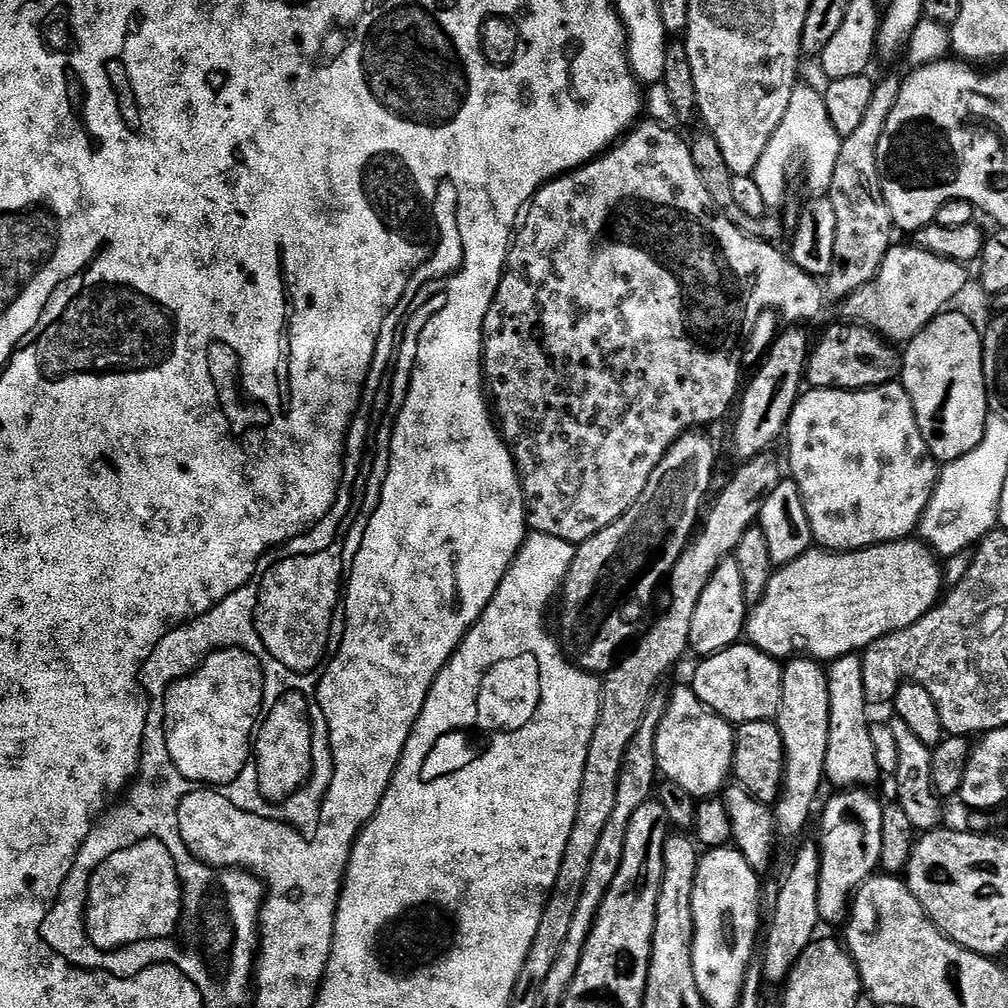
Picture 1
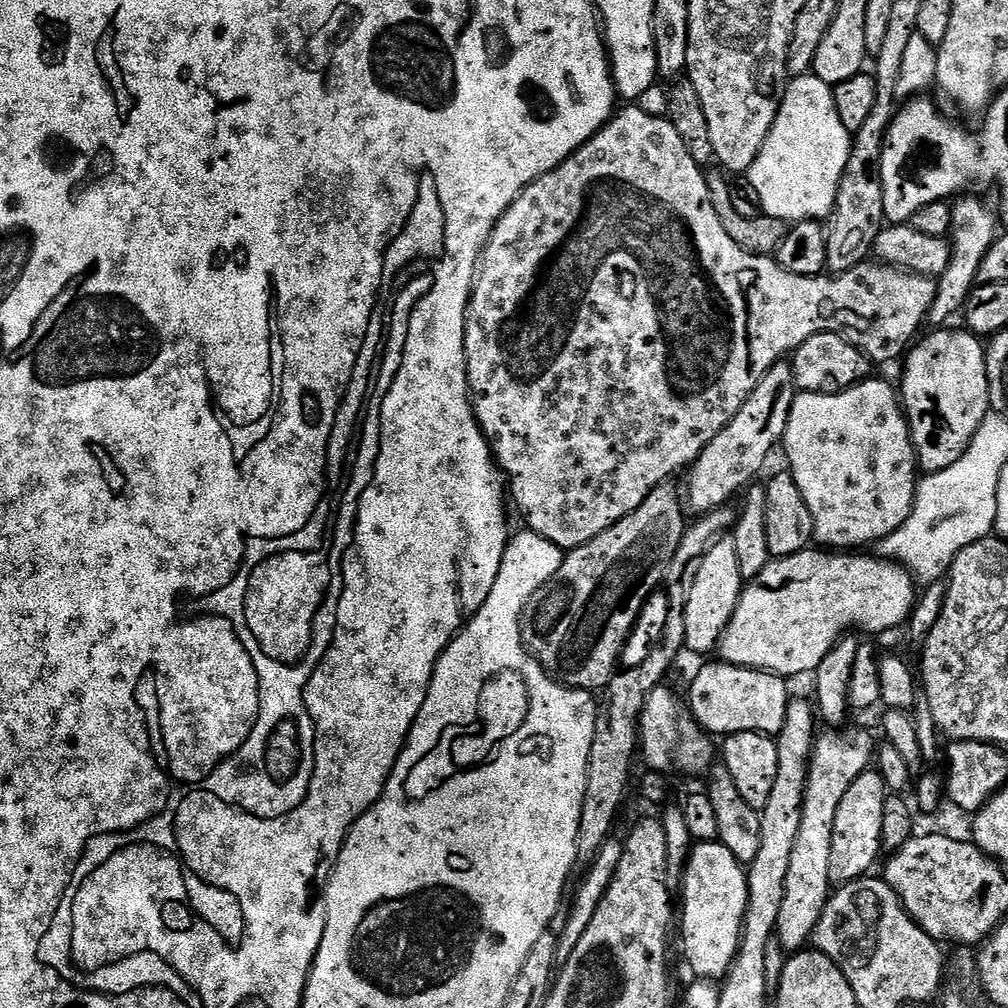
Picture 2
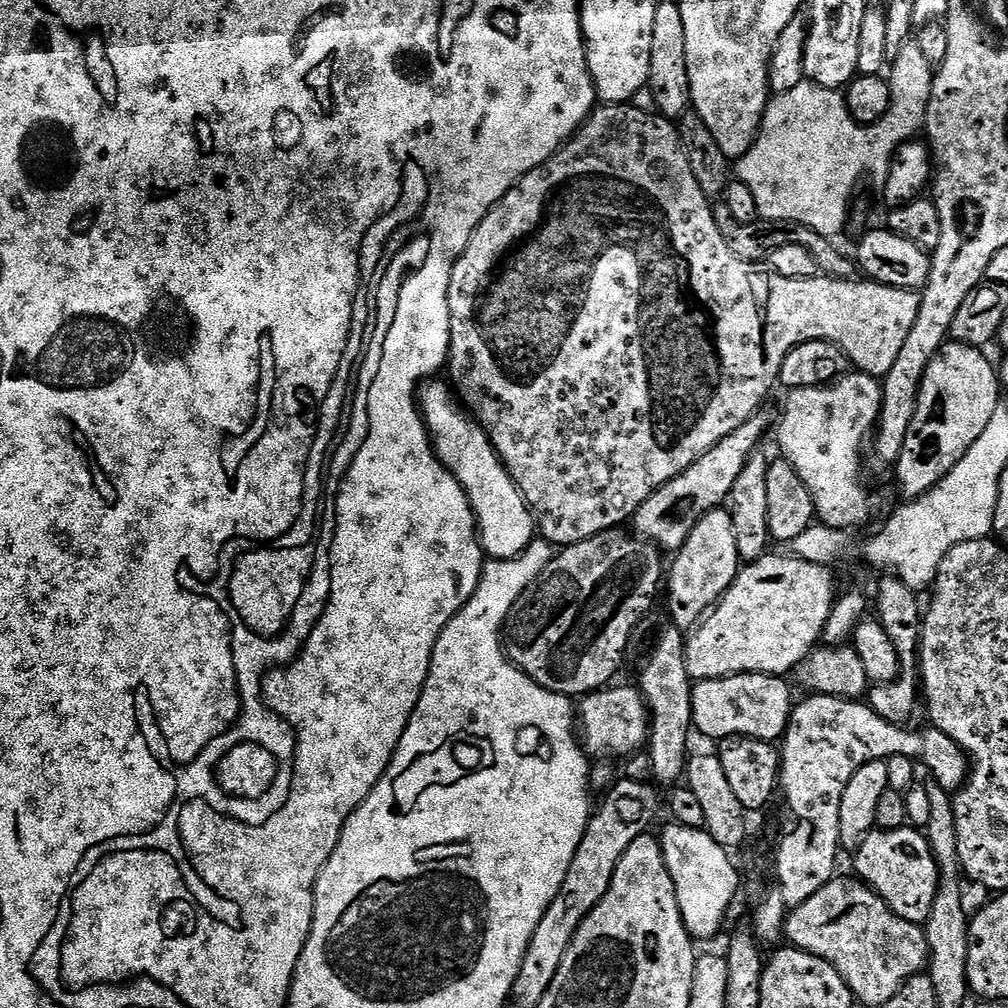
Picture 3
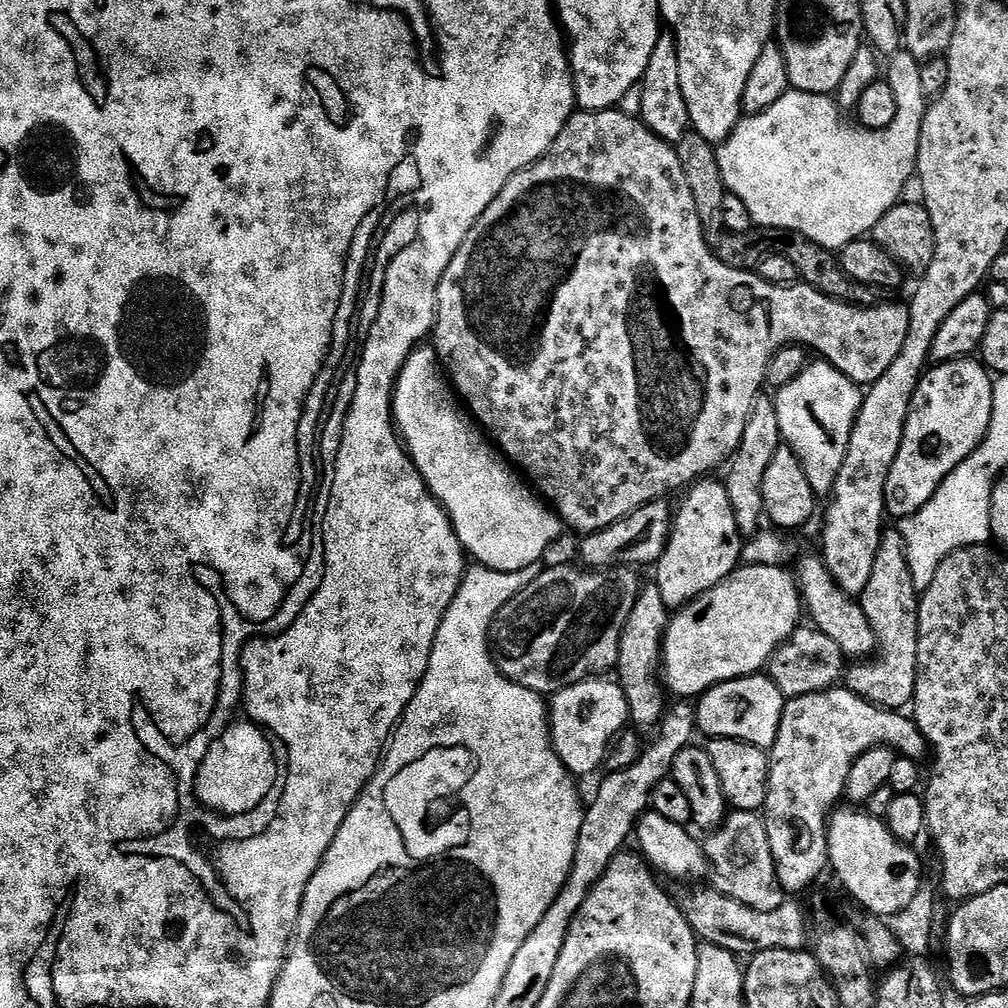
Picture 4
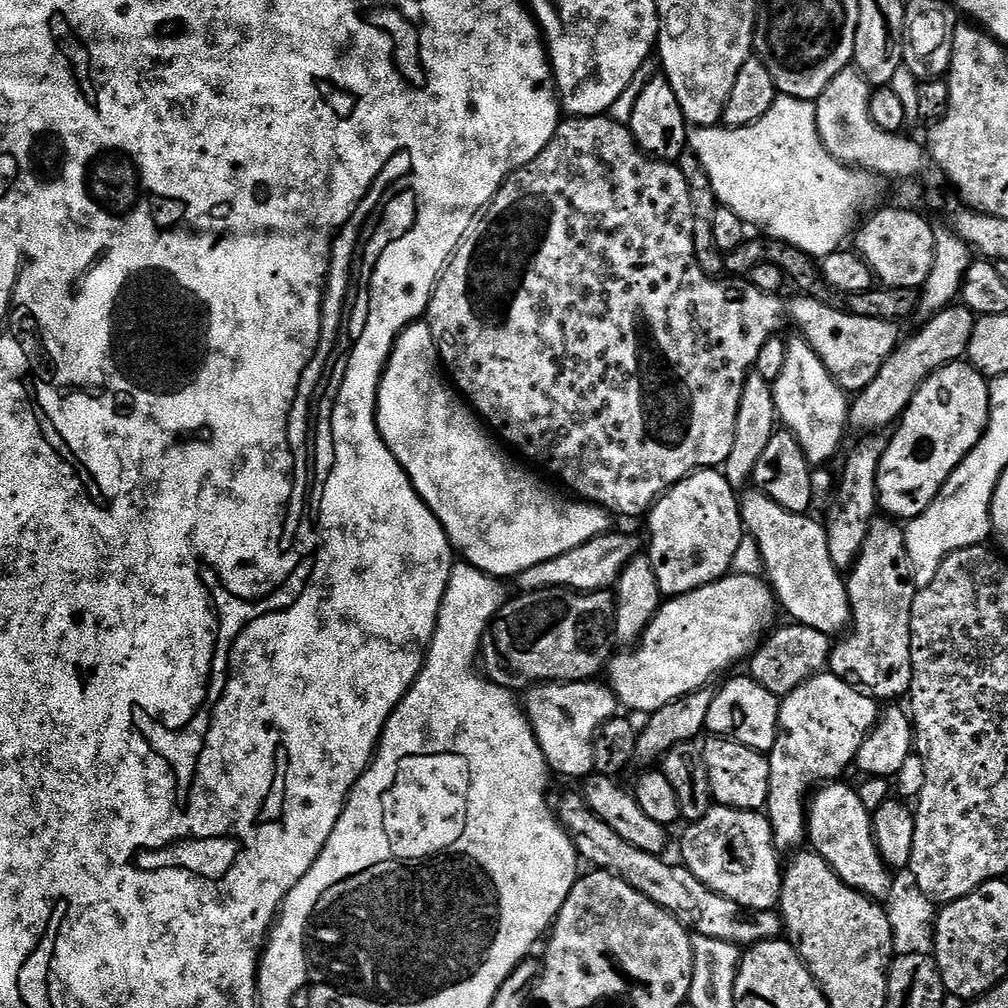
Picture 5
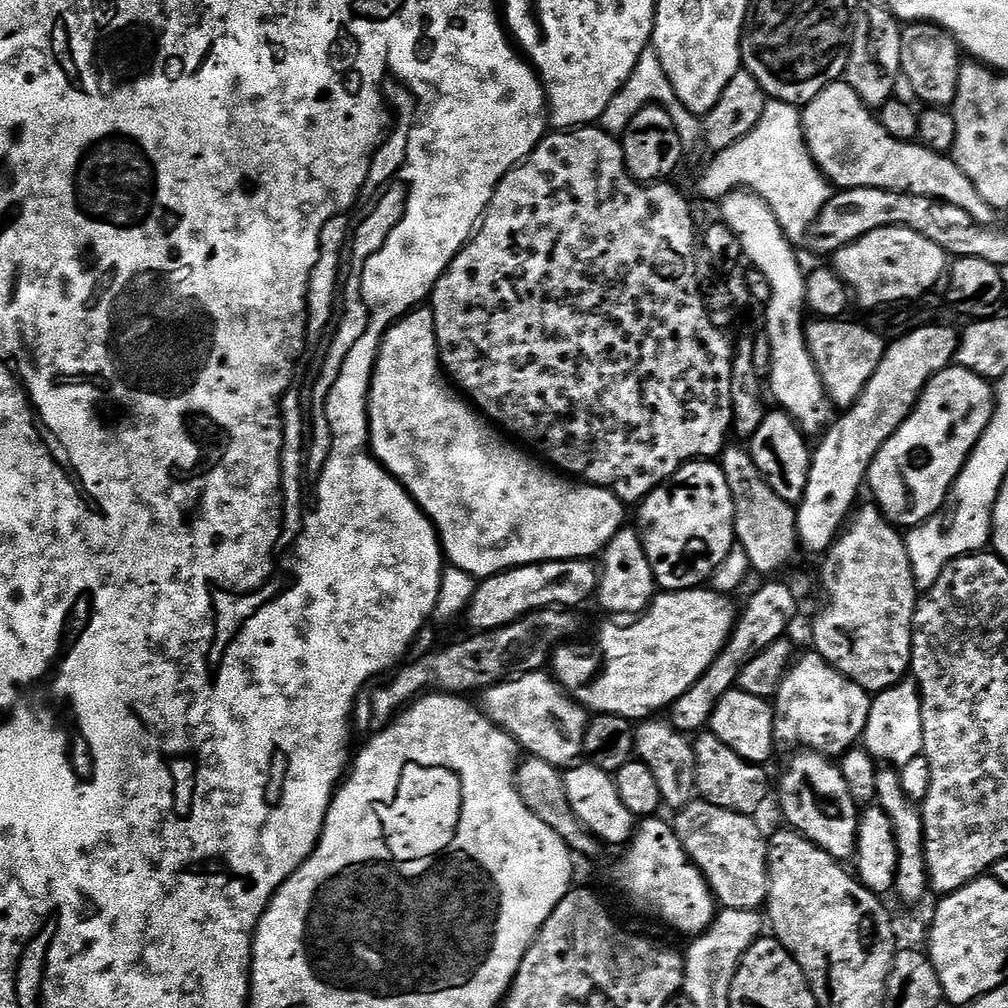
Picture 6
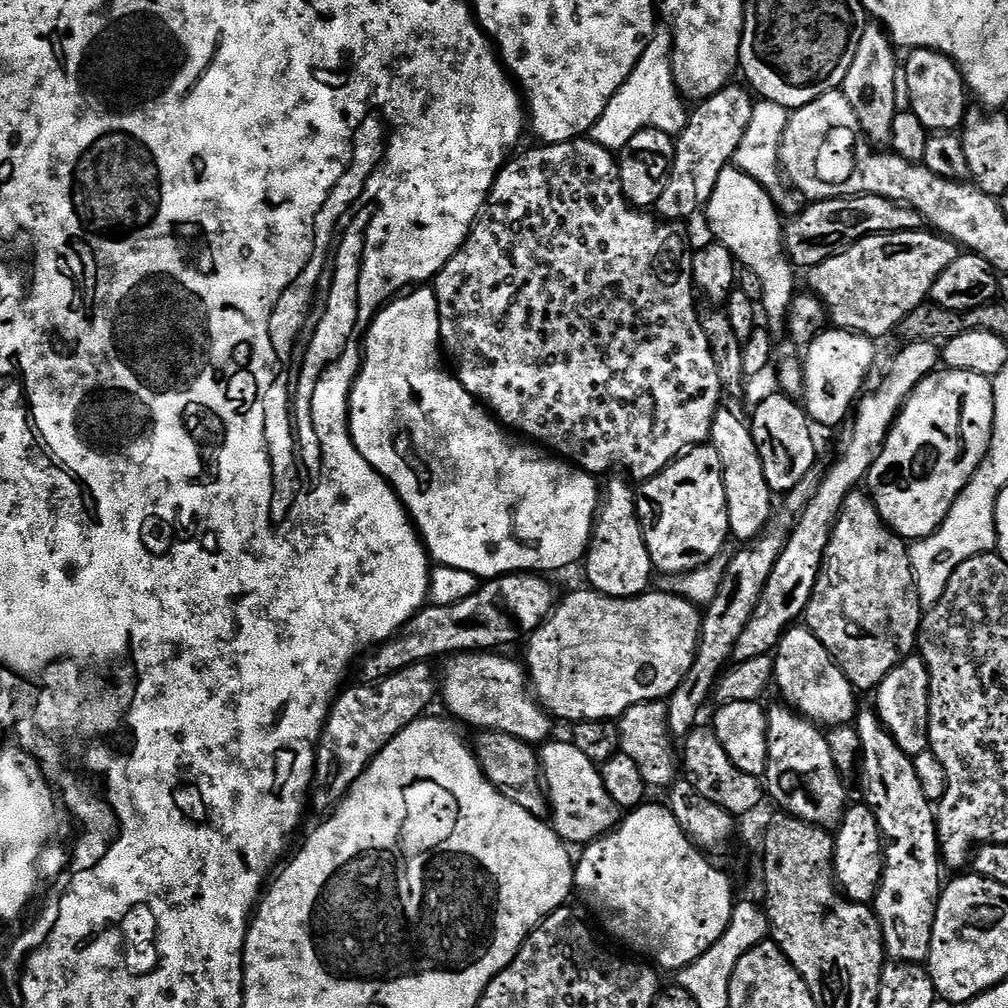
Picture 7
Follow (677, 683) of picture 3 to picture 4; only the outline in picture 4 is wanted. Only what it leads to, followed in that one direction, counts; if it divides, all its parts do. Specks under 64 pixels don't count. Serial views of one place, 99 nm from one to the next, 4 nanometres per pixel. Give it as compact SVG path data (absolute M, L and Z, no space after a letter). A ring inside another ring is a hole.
M655 582L645 583L638 594L638 602L634 602L634 610L630 610L630 618L626 618L614 669L620 688L626 694L631 727L641 734L655 733L664 720L666 692L660 675L664 632L668 629L669 619L670 609L662 602L662 590L658 590Z

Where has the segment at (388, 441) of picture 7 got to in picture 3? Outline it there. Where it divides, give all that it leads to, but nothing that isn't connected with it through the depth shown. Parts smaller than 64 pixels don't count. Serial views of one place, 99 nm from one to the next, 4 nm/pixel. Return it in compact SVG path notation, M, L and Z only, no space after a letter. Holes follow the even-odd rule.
M432 378L418 389L418 407L432 437L432 447L436 450L436 457L452 471L468 495L472 512L476 515L481 548L493 560L509 560L522 554L537 535L536 522L490 438L461 407L453 389L445 381L444 384L440 378Z

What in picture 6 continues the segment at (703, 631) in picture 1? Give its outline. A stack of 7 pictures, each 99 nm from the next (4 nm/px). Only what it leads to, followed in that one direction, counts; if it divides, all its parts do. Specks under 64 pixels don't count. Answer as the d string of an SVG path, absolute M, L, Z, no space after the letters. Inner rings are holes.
M694 460L684 464L667 484L660 485L645 500L640 501L638 511L638 531L644 543L646 558L650 558L650 570L654 570L657 589L666 592L681 592L707 585L737 543L730 486L726 486L724 469L712 460Z

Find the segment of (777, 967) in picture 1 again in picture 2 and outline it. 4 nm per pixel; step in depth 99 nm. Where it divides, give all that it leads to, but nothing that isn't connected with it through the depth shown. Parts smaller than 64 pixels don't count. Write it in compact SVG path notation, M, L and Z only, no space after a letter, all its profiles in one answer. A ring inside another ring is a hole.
M847 728L821 731L812 745L808 781L804 784L802 826L798 830L798 839L794 841L794 854L790 858L790 870L786 873L786 895L782 897L782 910L776 923L775 935L788 954L801 951L811 941L818 918L828 904L834 884L830 878L830 838L834 818L838 815L838 802L842 802L842 794L850 790L854 778L869 771L878 751L878 740L866 729Z

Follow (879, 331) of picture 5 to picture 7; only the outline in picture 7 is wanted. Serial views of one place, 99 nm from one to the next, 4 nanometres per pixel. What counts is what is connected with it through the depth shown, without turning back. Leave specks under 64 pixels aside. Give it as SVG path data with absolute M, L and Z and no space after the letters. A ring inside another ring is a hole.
M835 326L825 327L817 332L815 338L808 343L804 366L804 391L802 407L808 413L813 425L824 428L836 428L849 419L862 393L864 383L876 364L877 341L871 336L863 336L861 332L851 332Z

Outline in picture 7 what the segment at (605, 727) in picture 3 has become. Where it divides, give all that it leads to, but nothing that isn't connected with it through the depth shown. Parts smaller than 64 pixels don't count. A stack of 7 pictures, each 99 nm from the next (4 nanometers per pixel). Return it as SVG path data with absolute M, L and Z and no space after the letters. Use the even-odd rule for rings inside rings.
M481 650L461 652L445 659L443 664L444 673L439 673L438 676L438 696L441 701L444 699L445 706L457 716L455 719L461 725L469 724L470 727L476 728L475 730L485 732L510 734L533 746L543 745L551 737L548 735L552 732L552 724L554 725L553 717L541 708L540 701L530 691L530 680L523 663L515 664L514 661L507 660L504 654L497 654L492 650Z

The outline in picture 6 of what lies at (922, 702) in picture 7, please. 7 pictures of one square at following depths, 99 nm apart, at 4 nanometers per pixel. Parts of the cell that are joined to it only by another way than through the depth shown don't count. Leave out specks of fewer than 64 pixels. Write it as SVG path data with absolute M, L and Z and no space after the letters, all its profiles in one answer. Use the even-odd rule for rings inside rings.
M905 678L899 684L872 696L870 718L866 722L862 747L881 765L895 766L897 769L904 768L906 762L921 756L924 750L922 702L915 679Z

